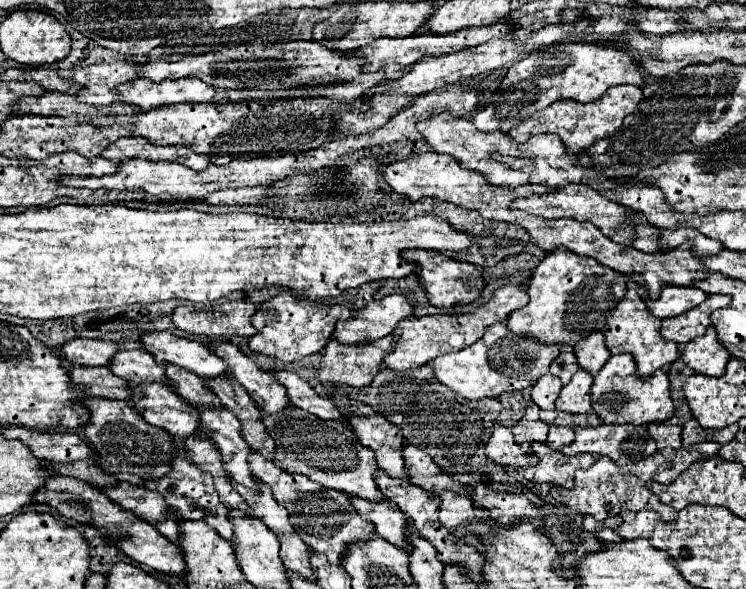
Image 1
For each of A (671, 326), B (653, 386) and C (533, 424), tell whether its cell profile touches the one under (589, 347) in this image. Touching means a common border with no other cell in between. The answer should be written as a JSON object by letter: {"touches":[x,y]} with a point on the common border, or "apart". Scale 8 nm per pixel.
{"A":"apart","B":{"touches":[603,365]},"C":"apart"}

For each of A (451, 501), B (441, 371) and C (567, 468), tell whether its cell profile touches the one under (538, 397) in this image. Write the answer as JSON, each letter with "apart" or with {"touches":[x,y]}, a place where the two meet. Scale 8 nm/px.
{"A":"apart","B":{"touches":[538,378]},"C":"apart"}

